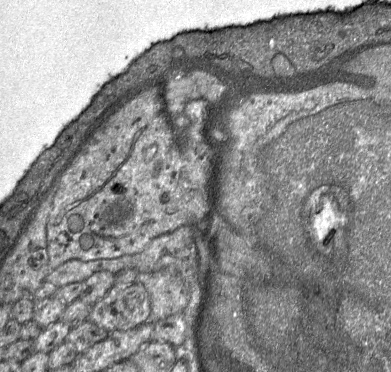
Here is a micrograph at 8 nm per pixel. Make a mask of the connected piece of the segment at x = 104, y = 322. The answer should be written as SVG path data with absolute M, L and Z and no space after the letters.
M135 281L130 285L114 285L104 298L92 305L88 320L110 333L146 323L150 314L149 294Z

